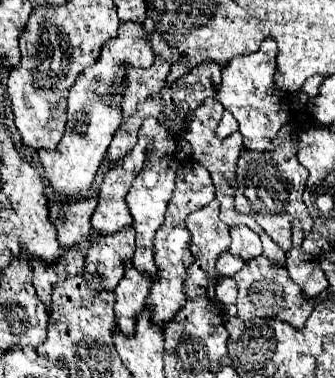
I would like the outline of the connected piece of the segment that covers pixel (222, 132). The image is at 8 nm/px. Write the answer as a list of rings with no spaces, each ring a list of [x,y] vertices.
[[[225,110],[216,129],[217,137],[219,137],[220,139],[226,138],[227,136],[236,132],[238,129],[239,126],[237,120],[233,118],[231,112]]]

